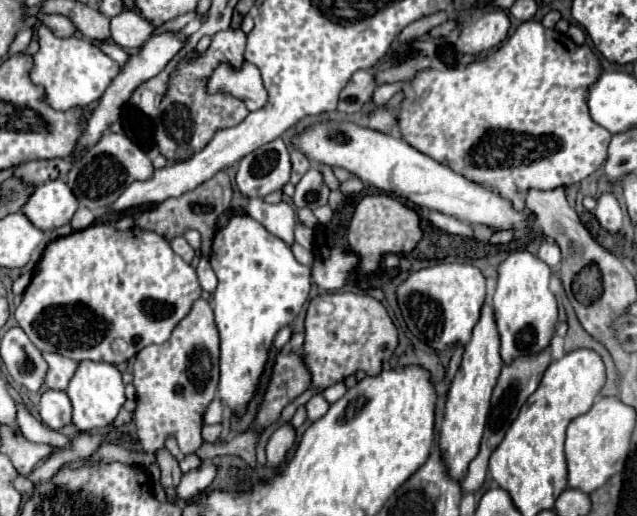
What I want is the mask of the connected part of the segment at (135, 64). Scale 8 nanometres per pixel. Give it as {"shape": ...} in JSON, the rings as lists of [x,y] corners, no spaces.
{"shape":[[[177,32],[177,34],[159,34],[159,36],[151,36],[151,38],[145,42],[145,46],[143,46],[137,54],[129,56],[129,60],[125,62],[123,70],[117,74],[117,78],[109,84],[109,88],[107,88],[105,94],[101,96],[101,102],[99,102],[99,106],[93,110],[93,116],[89,118],[87,128],[85,128],[83,136],[79,138],[77,148],[75,148],[73,154],[77,154],[79,150],[83,150],[85,146],[93,146],[93,144],[99,142],[99,138],[107,132],[109,124],[113,124],[113,122],[119,120],[121,106],[131,98],[133,90],[135,90],[139,84],[143,84],[145,80],[157,76],[157,74],[167,66],[167,62],[169,62],[169,60],[171,60],[171,58],[183,48],[183,42],[185,42],[185,38],[183,38],[179,32]]]}

